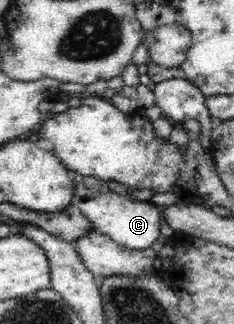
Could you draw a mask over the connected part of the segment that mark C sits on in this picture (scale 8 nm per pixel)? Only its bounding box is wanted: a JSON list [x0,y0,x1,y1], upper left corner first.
[71,174,160,250]

